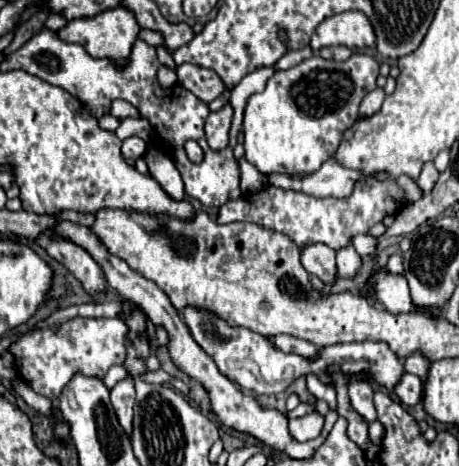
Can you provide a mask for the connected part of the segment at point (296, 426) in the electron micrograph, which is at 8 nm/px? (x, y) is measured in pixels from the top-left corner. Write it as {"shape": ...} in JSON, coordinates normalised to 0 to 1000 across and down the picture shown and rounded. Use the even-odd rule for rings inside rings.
{"shape":[[[697,886],[632,899],[632,933],[645,946],[662,951],[662,946],[675,946],[675,942],[688,942],[702,925],[702,912],[706,912],[706,895]]]}

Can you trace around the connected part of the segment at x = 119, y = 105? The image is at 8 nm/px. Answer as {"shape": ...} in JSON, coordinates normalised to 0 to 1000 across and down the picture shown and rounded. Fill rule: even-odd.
{"shape":[[[261,212],[244,217],[244,234],[240,234],[240,242],[244,242],[248,251],[257,251],[257,255],[275,255],[275,251],[305,255],[301,234],[296,234],[292,225],[279,225],[279,217],[261,217]]]}

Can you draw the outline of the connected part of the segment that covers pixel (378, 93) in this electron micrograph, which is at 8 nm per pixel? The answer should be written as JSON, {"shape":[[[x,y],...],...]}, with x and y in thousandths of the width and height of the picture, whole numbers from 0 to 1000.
{"shape":[[[815,191],[810,200],[802,200],[784,225],[784,251],[789,255],[802,255],[810,247],[819,247],[832,230],[832,217],[837,217],[837,195],[832,191]]]}

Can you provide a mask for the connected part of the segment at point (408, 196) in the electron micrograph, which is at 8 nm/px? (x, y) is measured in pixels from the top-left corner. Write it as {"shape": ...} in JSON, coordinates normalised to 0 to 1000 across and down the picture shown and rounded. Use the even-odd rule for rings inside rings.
{"shape":[[[889,376],[867,380],[867,384],[863,384],[863,393],[871,397],[871,406],[876,406],[876,414],[880,414],[880,431],[885,431],[885,436],[911,431],[911,427],[924,418],[924,414],[919,414],[919,406],[911,401],[906,384],[898,384],[898,380],[889,380]]]}

